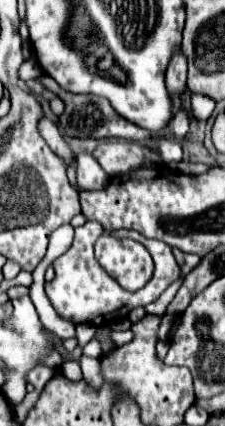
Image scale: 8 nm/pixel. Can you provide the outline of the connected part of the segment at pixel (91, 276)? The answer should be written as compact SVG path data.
M87 221L83 227L75 229L75 239L73 245L69 247L67 253L63 253L59 259L55 259L53 267L55 267L55 277L53 281L45 283L45 293L51 301L51 305L55 307L55 311L61 317L71 319L73 323L91 323L95 327L101 325L111 325L123 317L127 317L127 313L135 307L145 307L151 301L155 301L171 283L175 283L177 279L181 279L181 269L171 253L171 247L165 245L163 241L155 241L155 239L147 239L141 233L135 231L113 231L113 237L129 237L135 239L139 243L143 243L147 247L147 251L151 253L153 261L155 261L155 275L151 277L151 281L139 289L139 293L127 293L125 289L121 289L119 283L115 283L107 271L97 263L95 255L93 255L93 247L95 241L103 235L103 229L97 221Z

